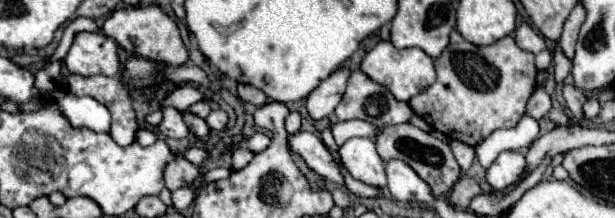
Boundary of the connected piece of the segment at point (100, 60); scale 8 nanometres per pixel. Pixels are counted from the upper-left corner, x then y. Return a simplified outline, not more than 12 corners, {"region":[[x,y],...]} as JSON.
{"region":[[78,32],[64,64],[80,76],[116,76],[116,42]]}

